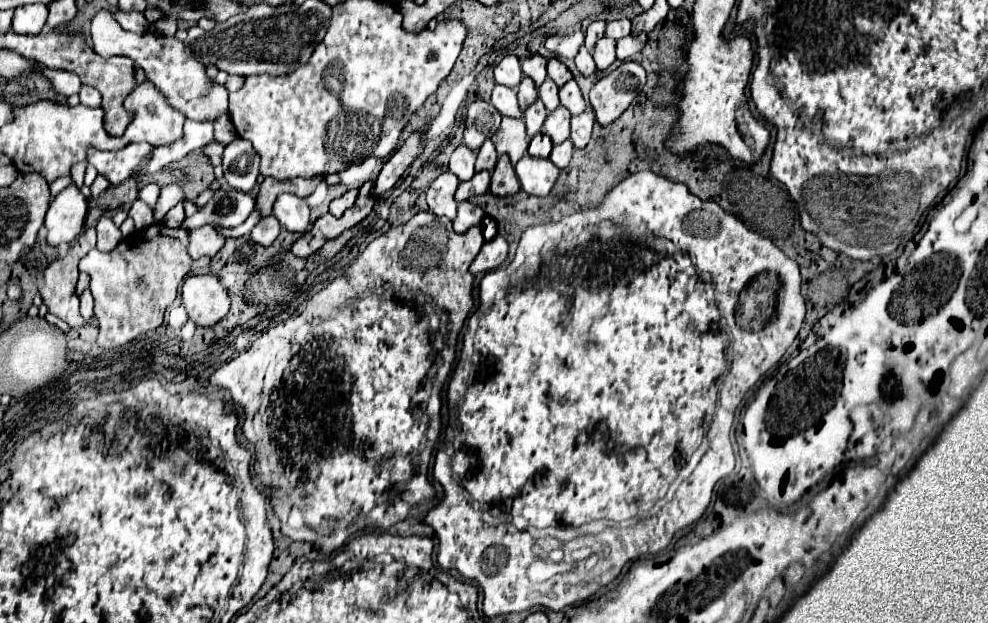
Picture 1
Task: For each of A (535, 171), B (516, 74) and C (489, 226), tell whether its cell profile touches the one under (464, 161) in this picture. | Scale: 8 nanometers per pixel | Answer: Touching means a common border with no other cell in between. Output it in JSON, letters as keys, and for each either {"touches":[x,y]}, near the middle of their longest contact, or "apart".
{"A":"apart","B":"apart","C":"apart"}

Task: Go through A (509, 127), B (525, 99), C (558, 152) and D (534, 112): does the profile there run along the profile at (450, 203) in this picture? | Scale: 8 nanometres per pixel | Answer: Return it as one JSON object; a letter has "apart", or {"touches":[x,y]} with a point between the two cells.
{"A":"apart","B":"apart","C":"apart","D":"apart"}

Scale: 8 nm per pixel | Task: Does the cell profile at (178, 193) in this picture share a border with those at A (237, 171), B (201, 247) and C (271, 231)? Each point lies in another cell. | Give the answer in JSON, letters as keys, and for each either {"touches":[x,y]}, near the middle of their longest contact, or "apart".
{"A":"apart","B":"apart","C":"apart"}

